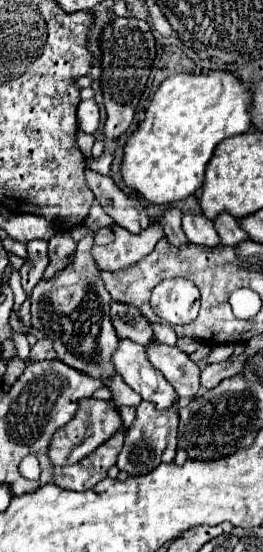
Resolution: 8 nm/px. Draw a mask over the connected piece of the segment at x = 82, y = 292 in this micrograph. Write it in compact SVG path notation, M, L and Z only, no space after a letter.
M86 224L88 234L80 240L74 260L58 272L52 280L40 280L38 286L32 290L30 302L32 302L32 326L42 330L52 342L54 350L58 354L58 360L68 364L70 368L78 372L86 372L86 376L94 376L100 380L106 380L106 388L112 392L112 404L114 408L120 406L138 406L142 402L142 396L138 396L116 372L112 364L114 348L118 348L118 336L114 332L114 326L110 322L110 294L106 292L100 270L96 268L90 248L94 242L94 232L98 230L92 224Z

